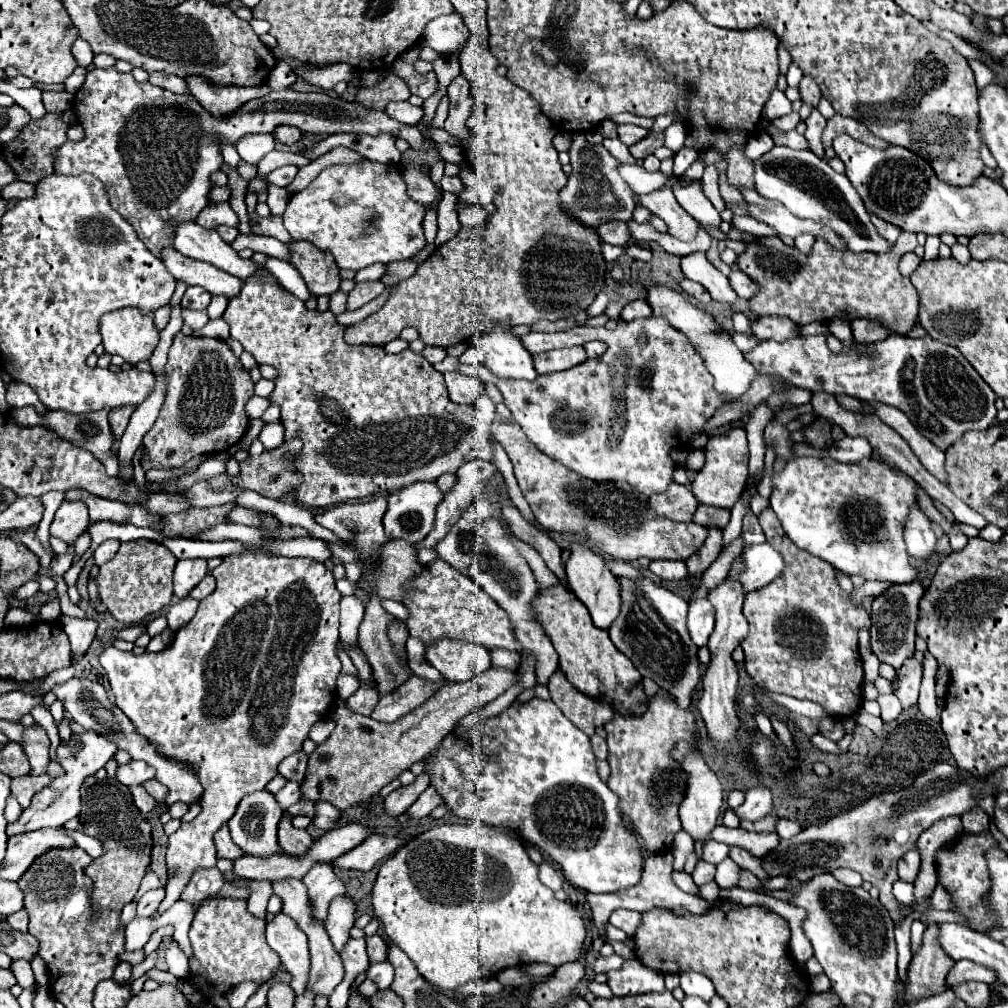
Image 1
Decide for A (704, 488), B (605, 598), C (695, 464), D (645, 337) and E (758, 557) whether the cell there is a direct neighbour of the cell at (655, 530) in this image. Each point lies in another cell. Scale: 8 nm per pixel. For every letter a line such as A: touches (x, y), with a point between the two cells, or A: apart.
A: apart
B: touches (597, 550)
C: apart
D: touches (573, 469)
E: apart

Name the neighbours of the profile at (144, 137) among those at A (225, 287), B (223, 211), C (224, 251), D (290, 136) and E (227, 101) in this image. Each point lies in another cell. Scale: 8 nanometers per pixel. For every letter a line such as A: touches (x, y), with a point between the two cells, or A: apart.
A: touches (162, 249)
B: touches (202, 210)
C: touches (177, 225)
D: touches (290, 125)
E: touches (227, 113)

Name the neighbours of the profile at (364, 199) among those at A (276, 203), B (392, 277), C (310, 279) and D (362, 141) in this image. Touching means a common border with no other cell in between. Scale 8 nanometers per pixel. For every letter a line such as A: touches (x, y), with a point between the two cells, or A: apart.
A: touches (286, 205)
B: touches (399, 260)
C: touches (319, 249)
D: touches (380, 161)

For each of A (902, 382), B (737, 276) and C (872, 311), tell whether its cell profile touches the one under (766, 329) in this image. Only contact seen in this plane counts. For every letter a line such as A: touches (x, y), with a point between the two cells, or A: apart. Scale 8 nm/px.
A: touches (776, 340)
B: apart
C: touches (778, 316)

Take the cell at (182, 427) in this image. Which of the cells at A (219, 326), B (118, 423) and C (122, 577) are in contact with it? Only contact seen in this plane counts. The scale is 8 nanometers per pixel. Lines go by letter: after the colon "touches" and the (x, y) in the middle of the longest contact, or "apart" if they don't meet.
A: touches (209, 337)
B: apart
C: apart

